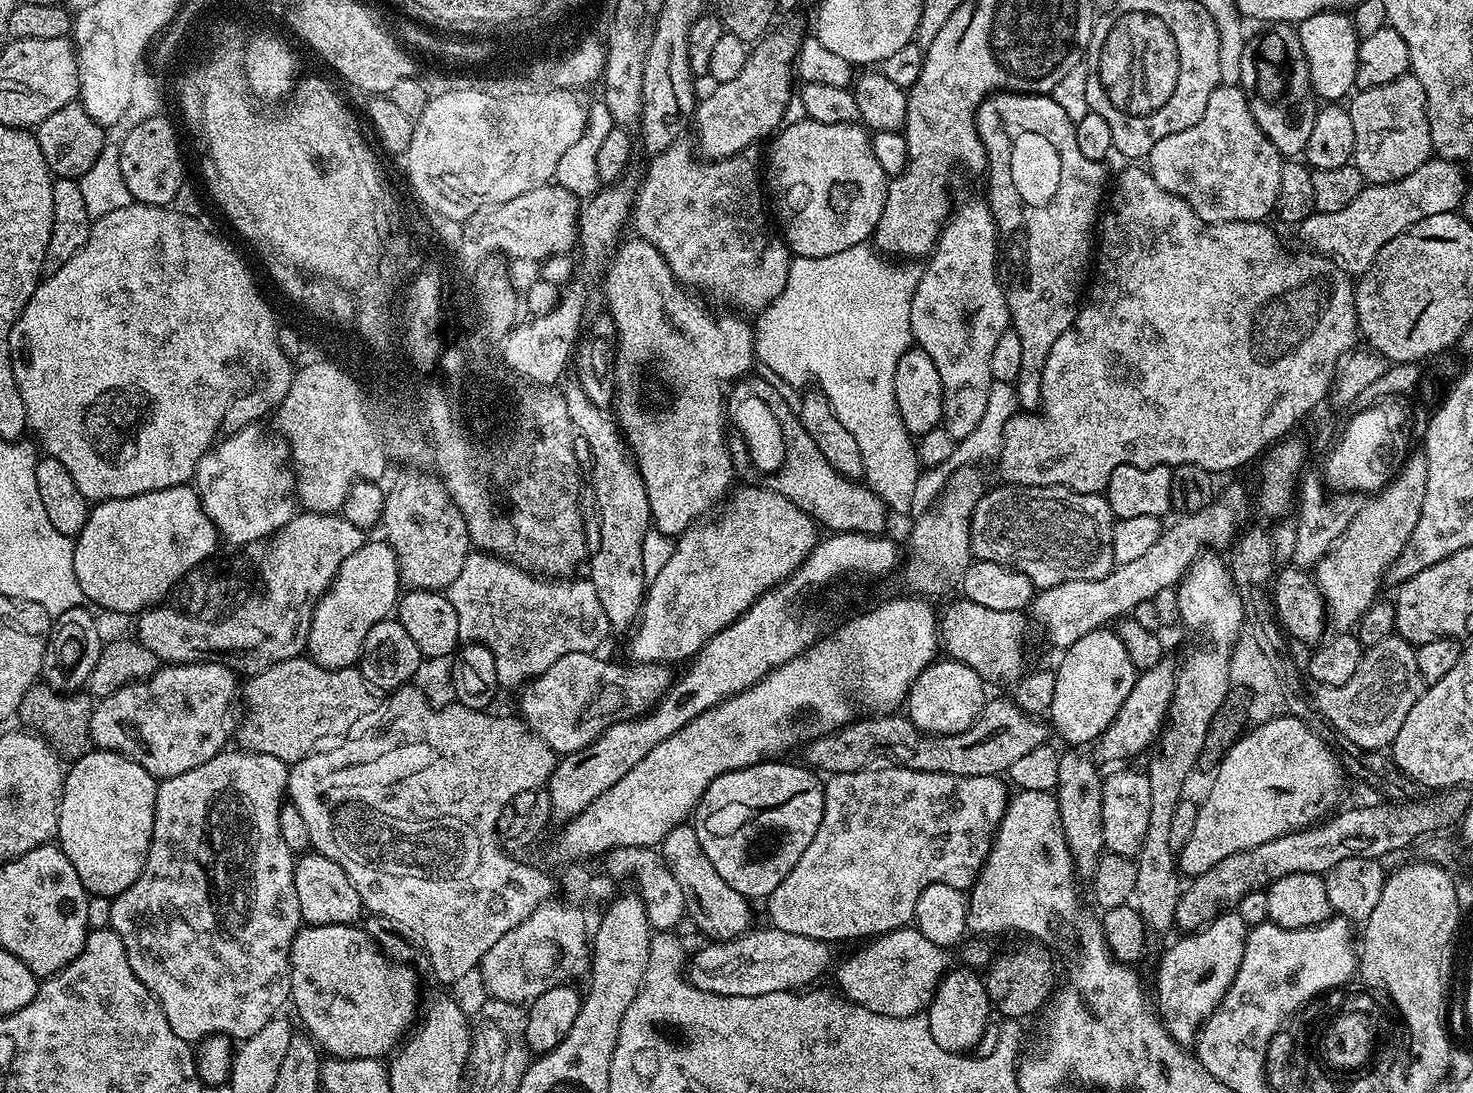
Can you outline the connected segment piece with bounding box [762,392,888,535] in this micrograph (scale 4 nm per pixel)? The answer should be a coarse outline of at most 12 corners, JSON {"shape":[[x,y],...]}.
{"shape":[[781,392],[782,466],[762,486],[831,533],[881,535],[888,509],[822,457]]}

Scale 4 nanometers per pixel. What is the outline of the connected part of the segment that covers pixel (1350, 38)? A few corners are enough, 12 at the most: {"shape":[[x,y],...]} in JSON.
{"shape":[[1351,15],[1300,21],[1312,91],[1343,101],[1357,87],[1360,40]]}

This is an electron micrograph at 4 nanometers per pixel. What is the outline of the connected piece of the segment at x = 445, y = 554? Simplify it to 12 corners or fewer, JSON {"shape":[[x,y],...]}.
{"shape":[[437,475],[384,502],[409,589],[447,590],[470,555],[462,510]]}

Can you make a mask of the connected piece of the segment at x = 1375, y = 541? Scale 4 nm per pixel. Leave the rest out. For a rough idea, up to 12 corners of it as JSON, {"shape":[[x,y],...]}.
{"shape":[[1428,458],[1356,511],[1314,565],[1327,619],[1344,634],[1378,600],[1426,494]]}

